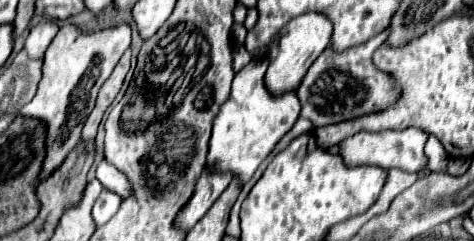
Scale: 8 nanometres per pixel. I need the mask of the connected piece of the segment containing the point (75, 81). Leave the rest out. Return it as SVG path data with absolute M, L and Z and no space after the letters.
M119 24L95 34L81 34L77 26L61 26L53 42L49 44L45 58L43 58L43 76L37 88L35 98L21 108L23 116L37 118L45 122L45 148L47 156L43 160L43 168L37 176L37 182L41 184L79 144L81 140L81 130L85 126L87 116L91 114L97 92L101 84L111 76L115 64L123 56L123 52L131 44L131 28L129 24Z

